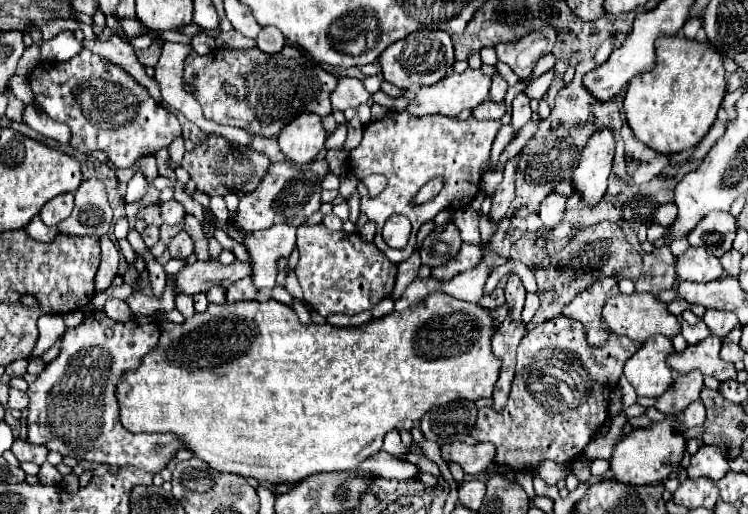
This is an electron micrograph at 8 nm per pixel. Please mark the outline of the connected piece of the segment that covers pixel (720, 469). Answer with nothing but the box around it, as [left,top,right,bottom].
[687,445,729,481]

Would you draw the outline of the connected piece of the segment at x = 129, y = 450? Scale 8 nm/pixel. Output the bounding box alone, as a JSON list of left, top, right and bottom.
[27,315,183,473]

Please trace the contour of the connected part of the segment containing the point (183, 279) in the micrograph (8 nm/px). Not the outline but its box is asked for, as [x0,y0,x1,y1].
[175,259,251,295]

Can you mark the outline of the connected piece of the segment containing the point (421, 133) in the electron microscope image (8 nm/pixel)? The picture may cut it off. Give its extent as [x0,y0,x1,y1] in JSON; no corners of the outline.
[349,111,503,263]

